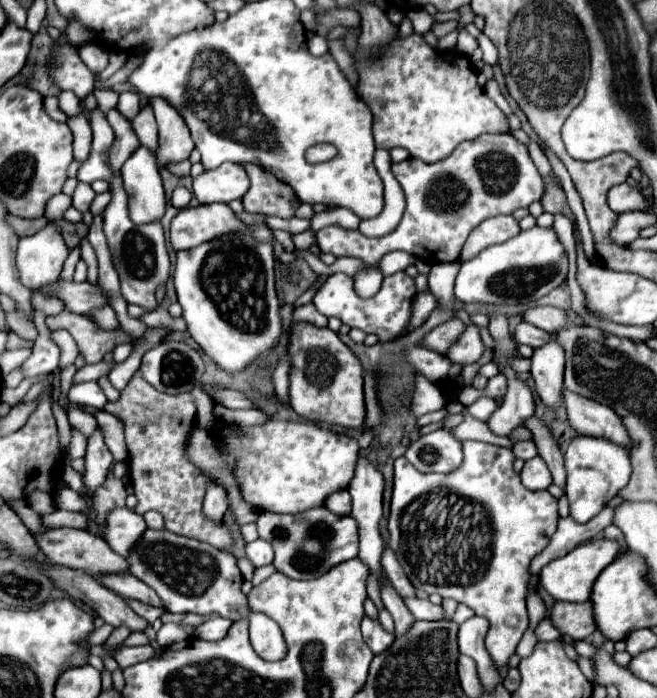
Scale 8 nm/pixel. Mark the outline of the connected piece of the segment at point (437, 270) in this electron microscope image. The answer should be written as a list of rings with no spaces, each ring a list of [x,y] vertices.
[[[459,261],[435,263],[428,275],[429,290],[439,301],[439,306],[453,309],[455,273],[459,271]]]

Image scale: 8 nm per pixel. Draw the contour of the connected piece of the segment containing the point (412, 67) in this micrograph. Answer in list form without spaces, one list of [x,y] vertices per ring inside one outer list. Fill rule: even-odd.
[[[347,33],[343,45],[359,73],[357,94],[373,113],[377,149],[403,147],[411,157],[429,163],[449,157],[461,141],[483,133],[507,133],[509,123],[501,109],[485,95],[483,87],[479,87],[469,57],[457,51],[441,55],[417,33],[409,37],[395,35],[379,53],[369,53],[367,57],[361,55],[359,35]]]

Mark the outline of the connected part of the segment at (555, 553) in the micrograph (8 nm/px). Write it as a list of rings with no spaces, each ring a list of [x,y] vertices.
[[[605,507],[597,517],[593,517],[589,523],[581,525],[571,517],[559,519],[557,531],[551,537],[549,545],[533,557],[531,565],[529,565],[529,573],[539,573],[543,569],[543,565],[547,565],[553,559],[559,559],[563,555],[567,555],[571,549],[575,549],[579,543],[585,543],[593,537],[597,537],[607,525],[613,523],[613,515],[615,509],[613,507]]]

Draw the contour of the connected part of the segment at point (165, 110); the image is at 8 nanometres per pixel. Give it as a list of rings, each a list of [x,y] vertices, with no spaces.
[[[159,97],[149,99],[149,103],[155,111],[157,127],[159,127],[159,149],[157,149],[159,169],[165,169],[167,165],[189,159],[195,145],[191,141],[191,135],[183,117],[179,117],[179,113]]]

